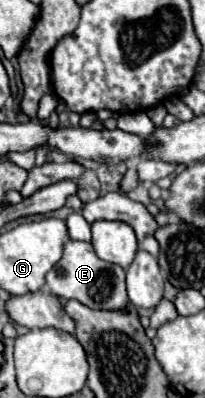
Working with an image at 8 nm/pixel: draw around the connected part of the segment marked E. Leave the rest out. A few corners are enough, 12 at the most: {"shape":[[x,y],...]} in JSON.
{"shape":[[68,240],[46,274],[64,300],[96,310],[126,308],[122,266]]}

